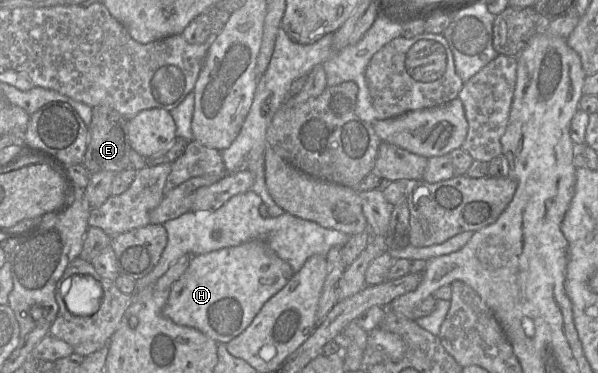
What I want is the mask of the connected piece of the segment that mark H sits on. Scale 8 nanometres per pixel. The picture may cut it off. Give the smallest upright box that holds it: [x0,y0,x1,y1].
[162,240,294,344]

